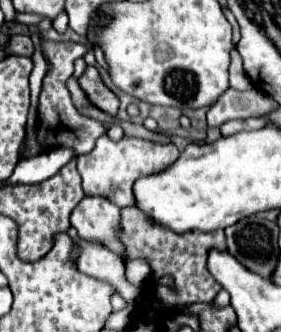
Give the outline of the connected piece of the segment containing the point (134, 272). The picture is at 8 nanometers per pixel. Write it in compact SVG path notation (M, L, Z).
M130 259L126 261L126 279L136 285L136 287L144 287L144 283L150 277L150 265L146 259Z

